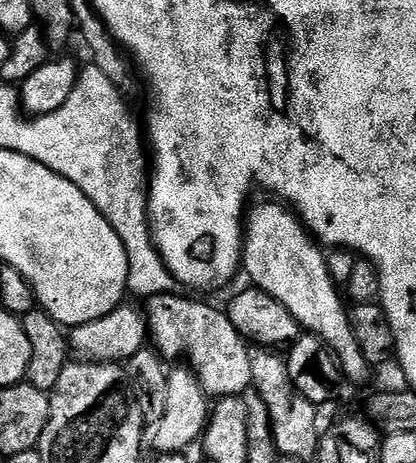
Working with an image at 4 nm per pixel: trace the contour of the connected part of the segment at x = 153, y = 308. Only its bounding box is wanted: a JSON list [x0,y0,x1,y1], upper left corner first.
[147,295,252,397]

